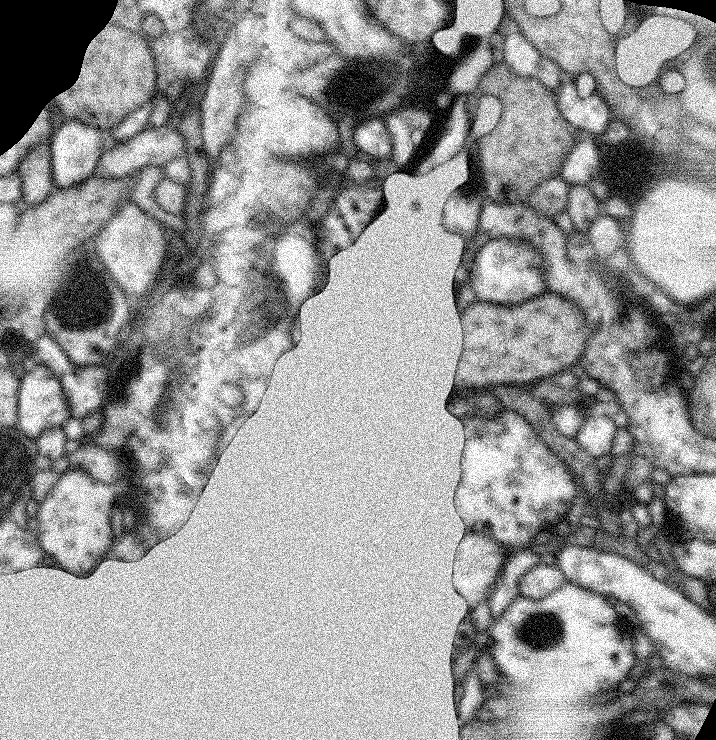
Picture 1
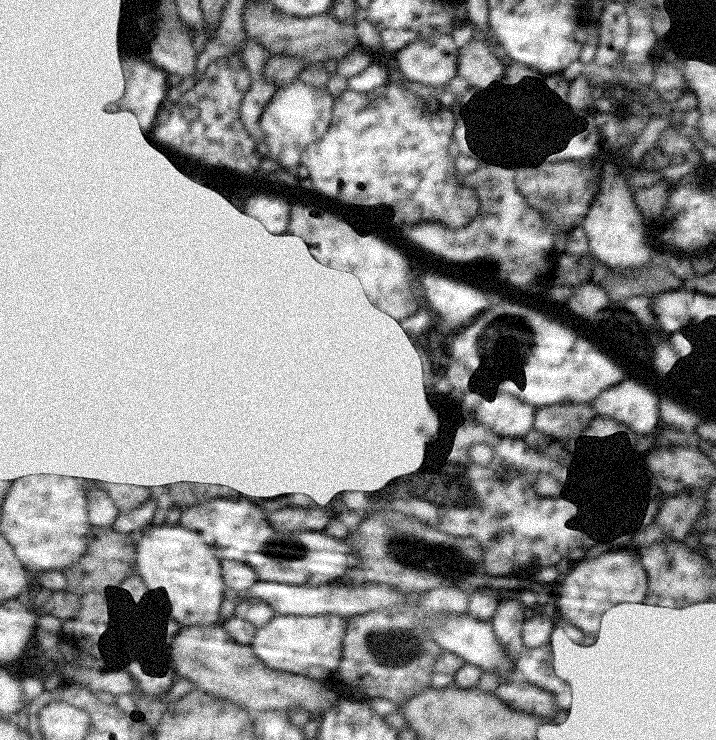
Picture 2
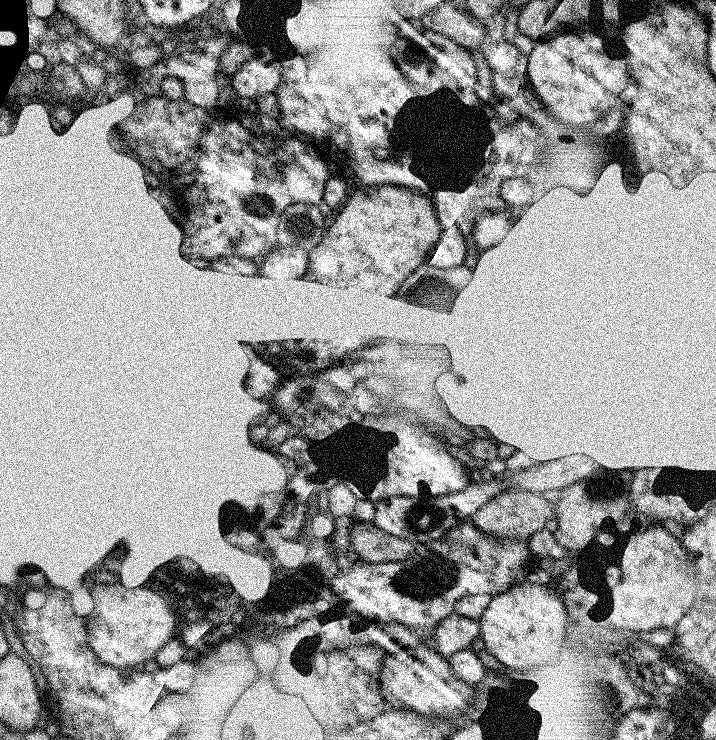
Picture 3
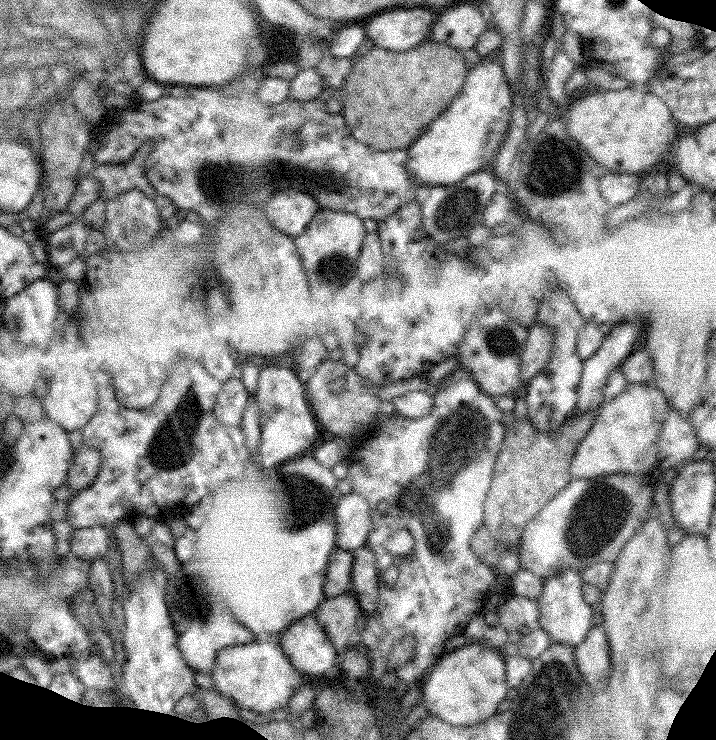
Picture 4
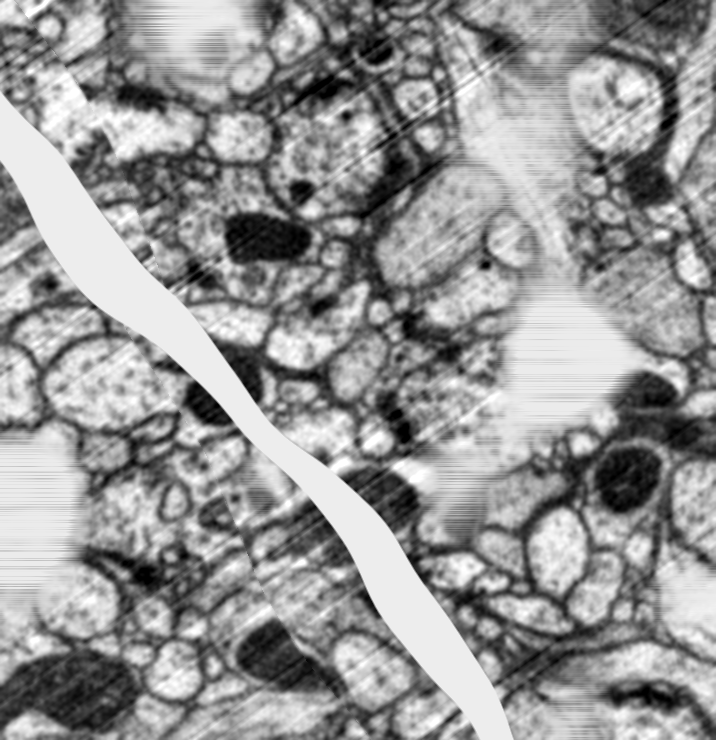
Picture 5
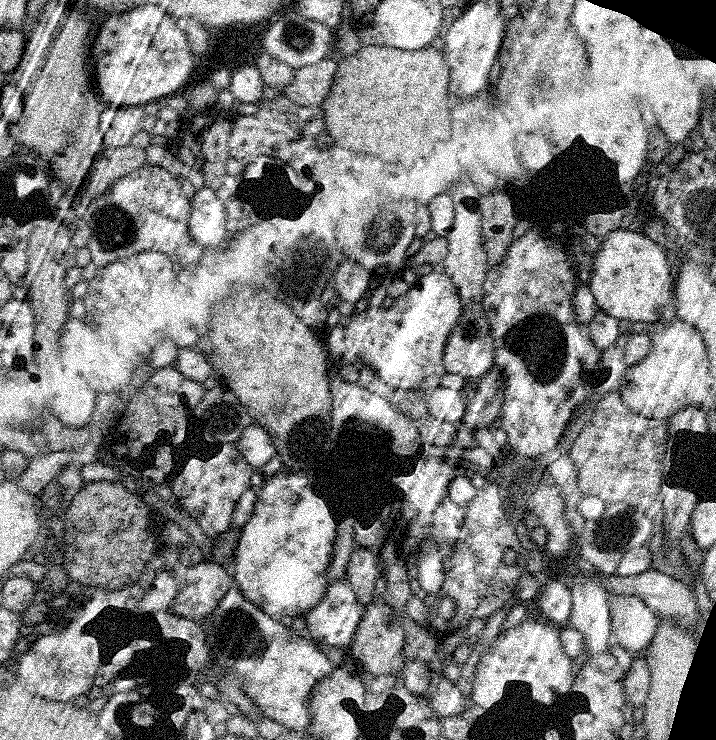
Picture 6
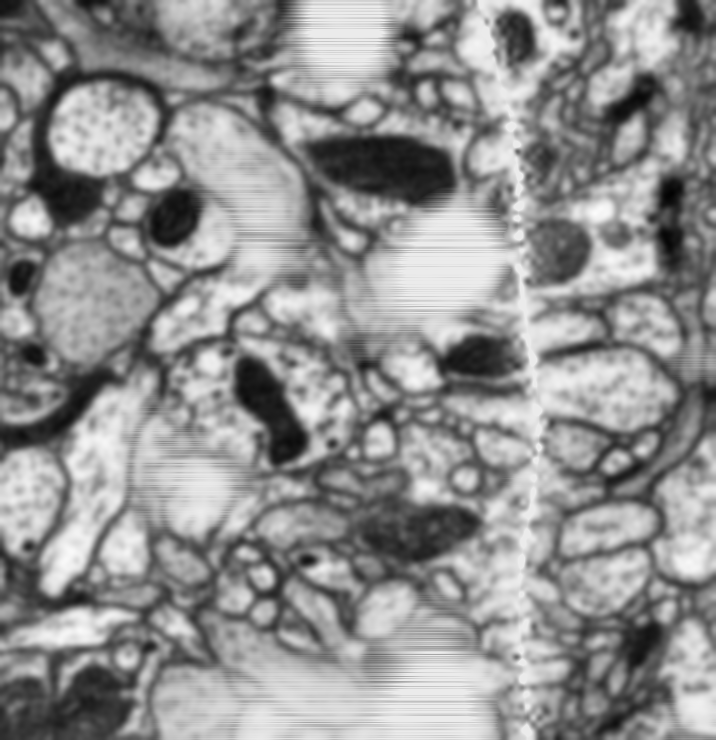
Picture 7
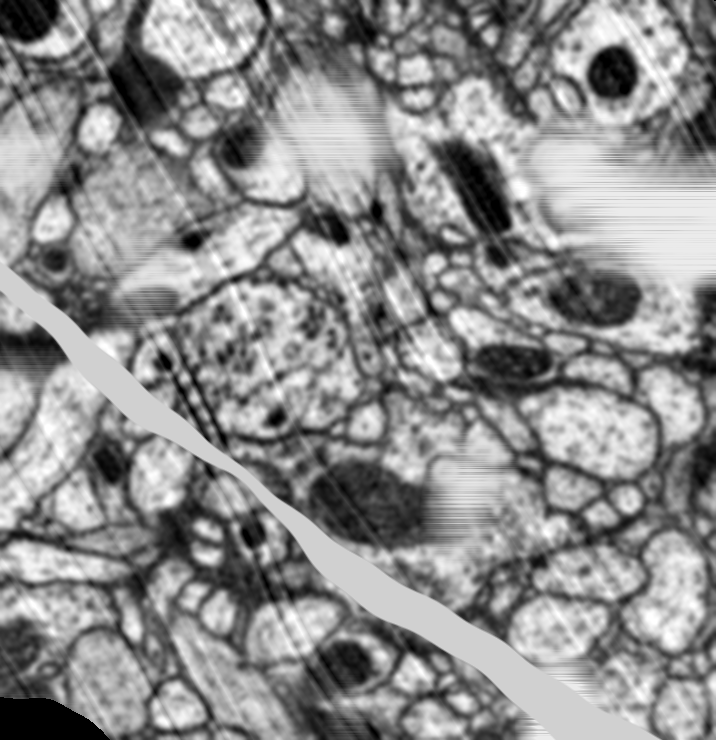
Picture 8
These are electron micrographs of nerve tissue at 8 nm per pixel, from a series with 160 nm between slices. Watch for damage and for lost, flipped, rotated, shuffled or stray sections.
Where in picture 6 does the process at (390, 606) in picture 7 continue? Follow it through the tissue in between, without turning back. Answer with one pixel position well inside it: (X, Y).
(675, 375)

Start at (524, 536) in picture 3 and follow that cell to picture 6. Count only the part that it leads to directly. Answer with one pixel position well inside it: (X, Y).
(500, 210)

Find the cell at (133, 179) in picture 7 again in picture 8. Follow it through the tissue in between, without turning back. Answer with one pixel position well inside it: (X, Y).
(230, 92)

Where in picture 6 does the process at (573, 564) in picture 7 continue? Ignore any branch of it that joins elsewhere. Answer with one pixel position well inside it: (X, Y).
(524, 674)

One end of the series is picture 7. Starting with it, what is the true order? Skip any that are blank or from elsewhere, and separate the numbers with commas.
7, 8, 1, 5, 4, 2, 3, 6

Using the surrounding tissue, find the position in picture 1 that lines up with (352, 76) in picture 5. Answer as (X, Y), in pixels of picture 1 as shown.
(583, 498)

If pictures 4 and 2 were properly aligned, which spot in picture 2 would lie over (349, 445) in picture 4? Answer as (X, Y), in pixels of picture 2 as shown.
(432, 384)

